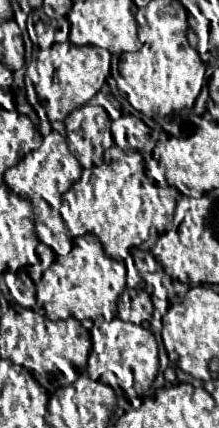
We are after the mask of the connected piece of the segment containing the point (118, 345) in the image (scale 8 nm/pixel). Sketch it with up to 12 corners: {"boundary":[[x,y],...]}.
{"boundary":[[98,318],[89,377],[134,408],[159,371],[141,325]]}

